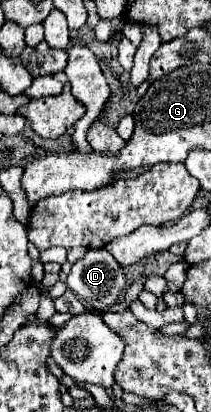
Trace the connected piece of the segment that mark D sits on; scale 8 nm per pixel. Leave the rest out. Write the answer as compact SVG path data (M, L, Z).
M87 250L87 254L71 266L67 288L79 300L99 300L113 306L125 290L125 274L119 262L105 250Z

